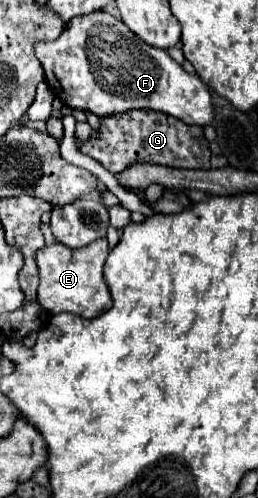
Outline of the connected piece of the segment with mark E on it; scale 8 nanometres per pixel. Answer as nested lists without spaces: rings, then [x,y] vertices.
[[[106,239],[92,241],[82,249],[66,249],[62,243],[54,243],[50,247],[42,247],[36,253],[36,263],[40,271],[40,287],[38,287],[38,303],[52,315],[56,313],[74,313],[86,319],[98,317],[108,311],[112,305],[108,287],[102,277],[102,267],[106,263],[110,249]]]

